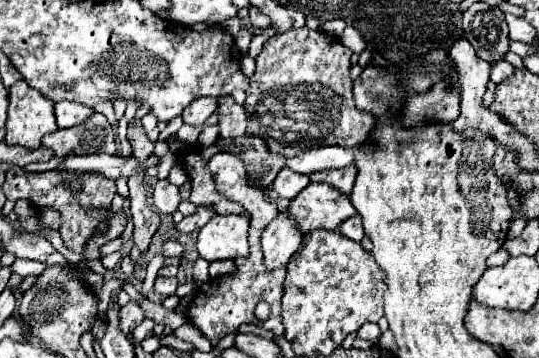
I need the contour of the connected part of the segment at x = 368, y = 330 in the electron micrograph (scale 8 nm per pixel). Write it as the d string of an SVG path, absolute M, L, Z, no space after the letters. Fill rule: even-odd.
M366 322L366 326L362 326L360 330L358 330L358 338L364 338L364 340L372 340L372 342L376 342L378 338L380 338L380 326L378 324L368 324Z

